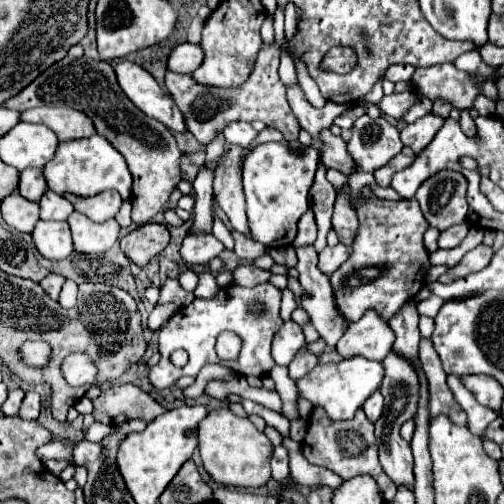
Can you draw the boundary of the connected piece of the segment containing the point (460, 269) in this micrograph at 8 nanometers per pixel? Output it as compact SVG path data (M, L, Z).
M479 245L479 247L475 247L473 251L465 253L465 257L463 257L455 267L451 267L447 273L443 273L443 275L439 277L439 281L441 281L441 283L451 283L451 281L463 279L463 277L467 277L467 275L471 275L471 273L477 273L477 271L481 271L483 267L489 265L491 257L493 257L493 249L491 249L491 247L485 247L485 245Z

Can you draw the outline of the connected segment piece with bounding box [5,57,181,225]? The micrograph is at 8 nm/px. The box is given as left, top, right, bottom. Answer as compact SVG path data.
M65 57L57 61L53 67L45 69L33 83L25 87L25 91L7 99L5 107L15 111L25 111L25 109L43 107L49 103L55 103L55 105L71 103L73 107L81 109L93 121L95 131L101 137L105 137L125 157L129 171L133 175L131 203L133 203L133 221L137 225L149 223L159 211L163 211L171 191L175 189L181 177L181 171L179 171L181 151L175 143L175 137L169 133L169 129L163 123L157 123L155 119L141 115L141 111L137 111L137 107L129 103L109 63L95 61L89 57L81 57L81 59Z

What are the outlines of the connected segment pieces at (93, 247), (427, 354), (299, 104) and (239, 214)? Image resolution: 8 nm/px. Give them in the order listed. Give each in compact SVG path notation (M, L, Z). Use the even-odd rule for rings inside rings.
M73 211L67 219L73 235L75 251L79 253L105 253L109 251L119 239L119 223L109 219L105 223L93 223L83 213Z
M421 339L419 343L419 359L423 365L423 371L429 379L429 407L431 407L431 417L445 413L453 423L457 423L463 417L463 409L459 407L457 399L453 397L449 385L447 385L447 373L441 367L439 355L431 343L431 339Z
M299 85L287 87L287 101L291 105L291 111L299 119L301 127L311 133L313 141L317 141L317 127L331 127L333 119L347 109L347 107L331 103L331 101L327 101L327 105L323 109L317 109L307 101L307 97Z
M231 145L229 155L219 163L215 171L215 199L217 205L227 213L233 229L249 237L249 229L245 223L245 195L239 173L241 151L243 151L241 147Z

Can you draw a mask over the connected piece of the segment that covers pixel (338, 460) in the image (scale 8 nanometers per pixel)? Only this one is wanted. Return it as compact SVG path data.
M313 409L309 415L309 429L307 429L307 435L303 439L303 457L311 465L327 467L329 471L337 473L341 479L349 479L355 475L371 475L377 481L377 485L383 493L383 499L387 503L395 497L397 487L393 485L393 481L385 475L385 471L379 465L377 443L375 443L375 435L373 435L373 423L365 417L363 409L359 409L355 413L355 417L349 421L331 421L325 415L325 411Z

